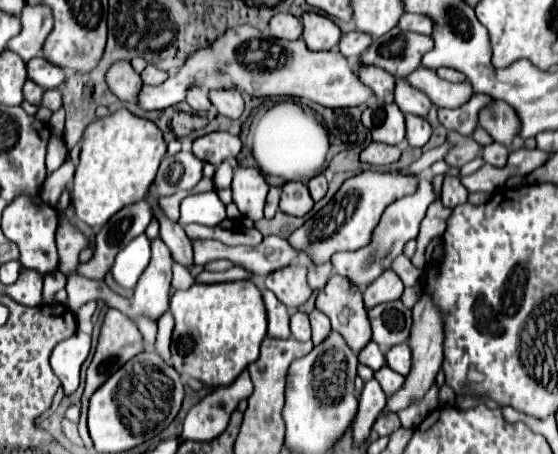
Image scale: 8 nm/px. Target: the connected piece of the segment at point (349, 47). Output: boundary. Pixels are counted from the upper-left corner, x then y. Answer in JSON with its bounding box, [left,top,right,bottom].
[338,30,372,62]

